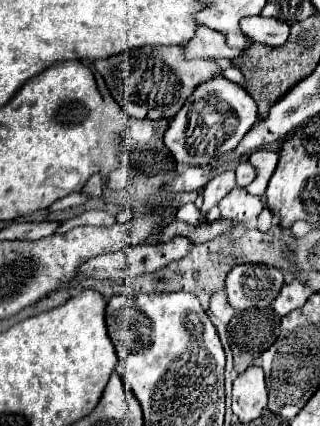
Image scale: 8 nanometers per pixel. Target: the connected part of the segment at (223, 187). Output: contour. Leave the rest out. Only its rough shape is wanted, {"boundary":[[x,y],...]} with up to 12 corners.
{"boundary":[[227,171],[211,179],[203,191],[201,211],[215,207],[231,189],[235,189],[235,173]]}

